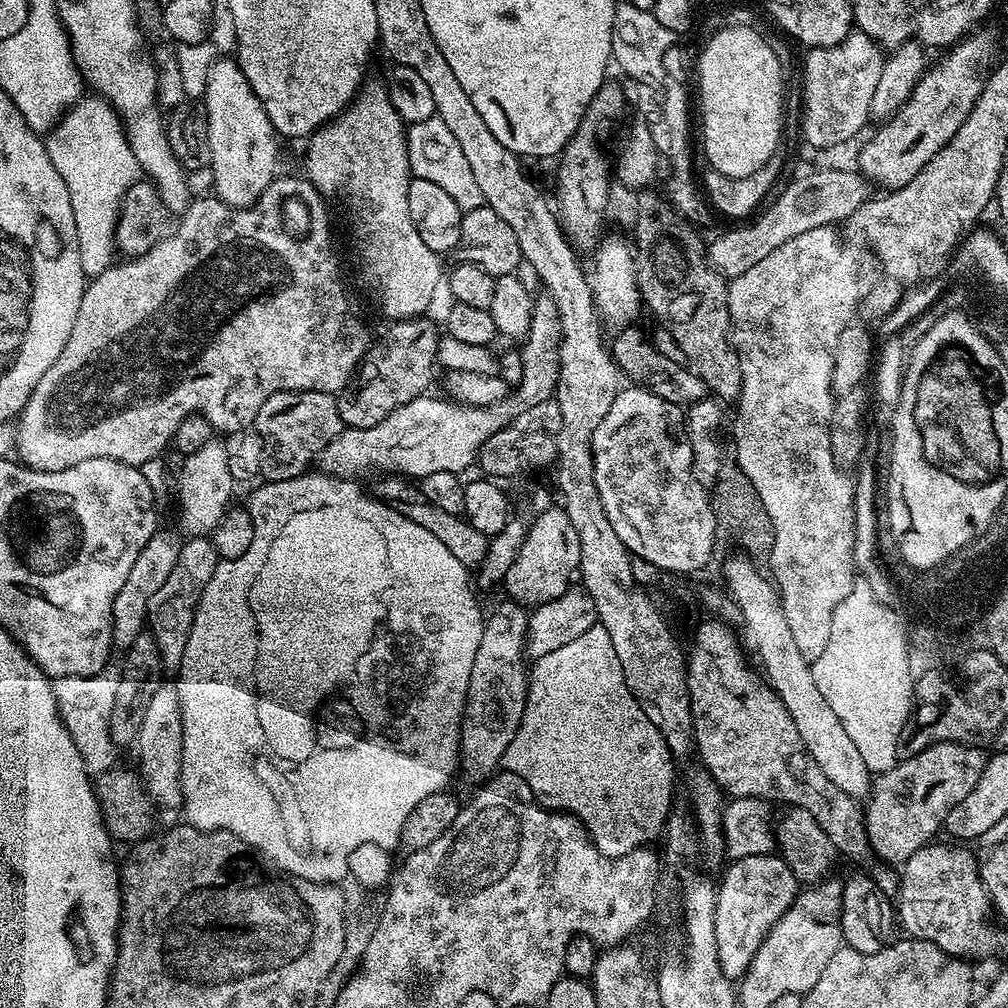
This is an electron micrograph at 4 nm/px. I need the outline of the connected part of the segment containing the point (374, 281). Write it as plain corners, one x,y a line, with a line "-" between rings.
369,79
361,84
360,91
351,104
336,117
312,133
308,144
308,157
304,160
306,179
311,182
320,195
329,201
341,200
352,211
360,231
360,272
365,284
380,290
382,310
391,321
415,319
425,312
444,276
440,266
441,257
426,242
422,242
414,222
410,218
408,191
412,181
412,167
408,161
408,134
406,125
398,110
388,97
387,87
376,80

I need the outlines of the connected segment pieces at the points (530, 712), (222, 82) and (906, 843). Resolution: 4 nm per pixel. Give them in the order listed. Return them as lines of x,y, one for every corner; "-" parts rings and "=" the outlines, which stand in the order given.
604,628
586,630
574,642
550,650
531,665
525,712
505,750
503,771
518,774
544,807
579,818
602,854
630,854
630,850
651,845
651,840
663,833
664,821
673,807
672,763
674,757
662,734
630,694
618,654
614,654
614,642
=
217,58
210,66
202,95
202,111
208,117
215,195
232,208
249,208
277,179
278,133
235,59
=
941,739
916,756
901,759
891,770
879,773
873,779
872,791
864,808
864,829
877,861
889,866
902,866
918,850
933,843
935,836
932,835
943,829
946,814
950,814
950,810
958,806
958,802
962,802
962,798
966,798
974,786
978,786
978,778
982,778
984,768
988,765
986,752
980,748
971,748
970,745
968,742

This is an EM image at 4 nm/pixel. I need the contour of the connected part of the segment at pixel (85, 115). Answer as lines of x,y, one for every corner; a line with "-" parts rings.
88,94
76,101
47,133
46,143
54,170
62,174
66,190
70,190
70,206
74,206
74,230
78,230
78,254
82,254
85,277
102,274
112,267
117,255
116,220
120,217
120,203
126,190
135,180
141,179
142,169
134,150
130,150
128,135
124,133
122,117
107,100

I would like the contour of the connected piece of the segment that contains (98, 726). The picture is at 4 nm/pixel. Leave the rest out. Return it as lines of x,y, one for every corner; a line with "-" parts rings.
105,670
93,676
58,676
52,680
56,709
64,728
74,738
78,754
82,754
84,769
93,777
117,767
118,746
110,738
110,710
114,710
114,698
118,695
119,671

